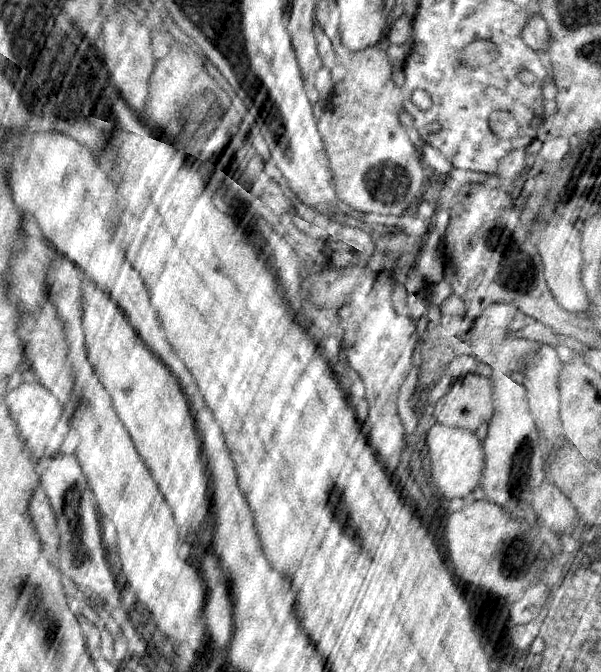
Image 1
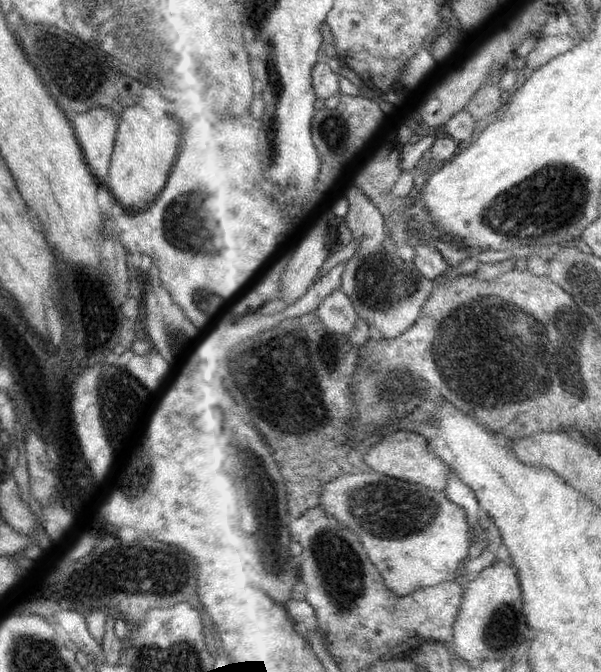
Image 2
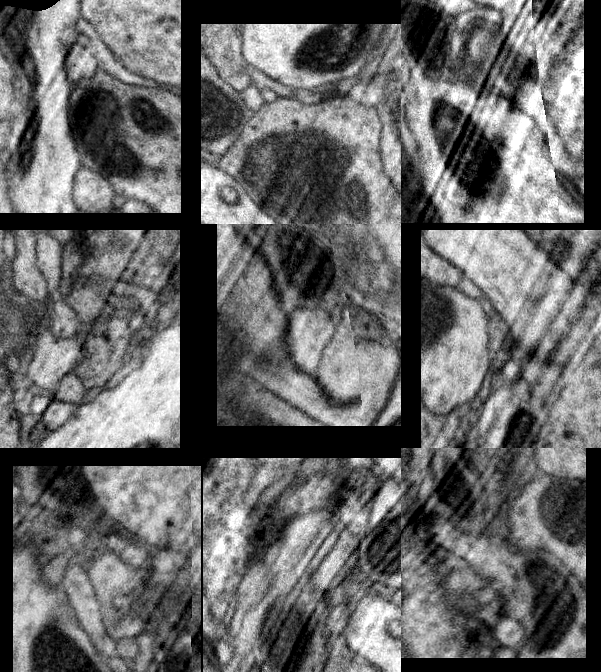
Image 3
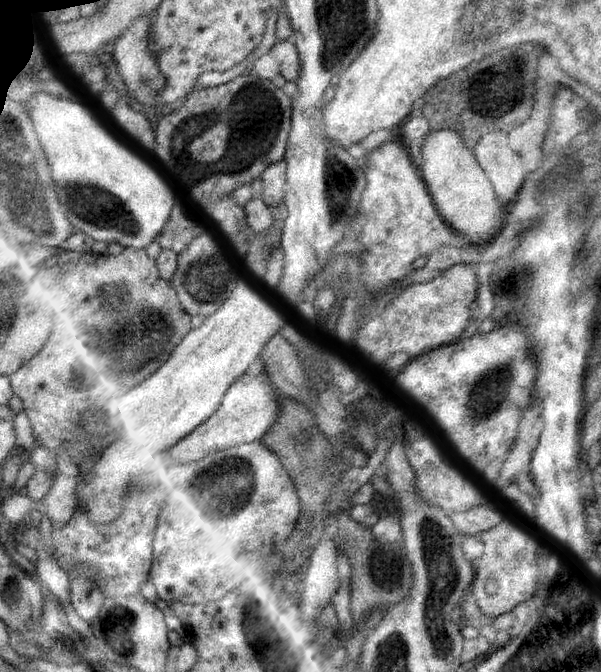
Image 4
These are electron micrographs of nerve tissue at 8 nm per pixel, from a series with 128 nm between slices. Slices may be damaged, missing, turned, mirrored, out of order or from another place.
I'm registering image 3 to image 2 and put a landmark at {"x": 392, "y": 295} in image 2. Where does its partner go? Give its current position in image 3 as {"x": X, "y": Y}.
{"x": 218, "y": 119}

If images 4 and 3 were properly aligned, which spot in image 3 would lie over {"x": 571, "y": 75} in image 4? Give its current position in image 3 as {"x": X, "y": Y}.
{"x": 244, "y": 256}

